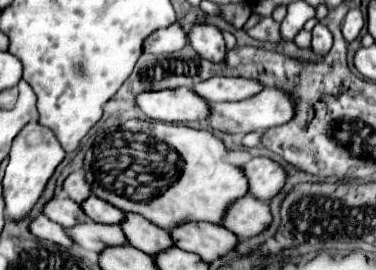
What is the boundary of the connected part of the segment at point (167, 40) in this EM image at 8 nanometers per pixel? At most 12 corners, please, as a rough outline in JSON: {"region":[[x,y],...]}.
{"region":[[178,23],[146,37],[144,53],[174,53],[188,45]]}

